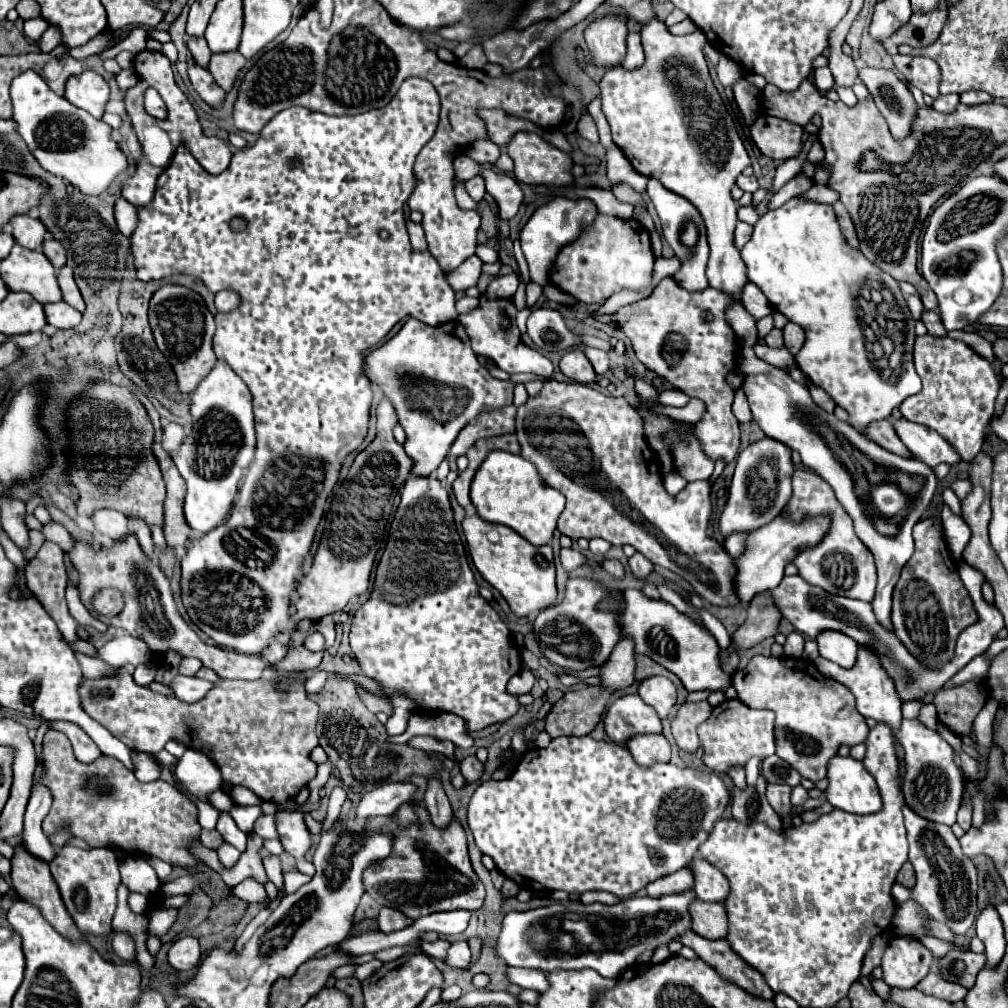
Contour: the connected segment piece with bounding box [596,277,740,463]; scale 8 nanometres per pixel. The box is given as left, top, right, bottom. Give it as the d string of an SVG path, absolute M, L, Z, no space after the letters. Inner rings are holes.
M664 277L654 293L638 303L620 307L612 315L596 315L598 321L610 325L612 321L632 341L634 355L646 369L654 371L664 381L690 397L704 401L706 413L694 425L694 435L708 459L730 463L738 455L740 429L738 419L732 415L734 391L726 383L728 371L736 369L738 339L724 319L730 295L722 295L712 287L702 293L688 293L672 277Z

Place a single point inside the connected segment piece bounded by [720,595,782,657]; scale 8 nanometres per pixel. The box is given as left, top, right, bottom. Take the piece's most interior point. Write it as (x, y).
(763, 620)

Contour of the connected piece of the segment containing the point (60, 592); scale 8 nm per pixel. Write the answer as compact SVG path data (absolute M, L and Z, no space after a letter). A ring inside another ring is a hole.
M46 541L38 555L26 567L26 583L32 593L44 603L44 609L56 621L64 639L72 641L72 633L76 633L76 619L68 613L64 591L66 591L66 569L64 569L64 551Z

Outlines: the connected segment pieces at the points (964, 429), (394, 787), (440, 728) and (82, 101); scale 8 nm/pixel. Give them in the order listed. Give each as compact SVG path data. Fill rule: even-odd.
M932 335L916 337L914 365L922 379L922 391L900 405L902 415L912 423L932 427L952 445L962 461L972 461L984 445L984 427L994 415L994 401L1000 389L1000 379L992 365L986 363L986 359L976 357L962 341L950 337L938 339Z
M386 783L368 791L356 807L356 817L386 817L392 815L404 801L414 797L416 787L410 783Z
M440 713L434 717L416 717L416 721L408 723L408 729L398 736L389 736L388 741L392 744L403 744L412 735L434 735L436 739L450 739L460 749L470 749L474 745L472 737L466 731L466 725L460 717L450 713Z
M82 71L80 75L70 77L64 87L64 99L98 119L104 115L108 95L108 83L96 71Z

